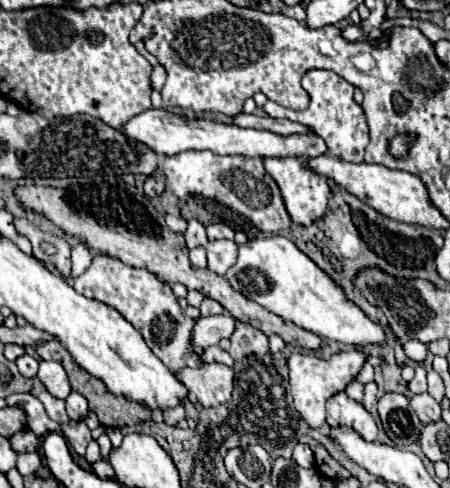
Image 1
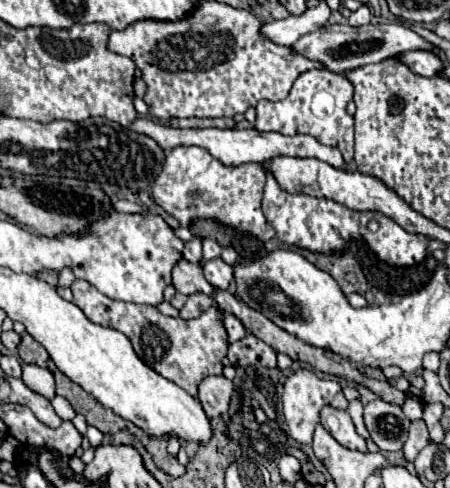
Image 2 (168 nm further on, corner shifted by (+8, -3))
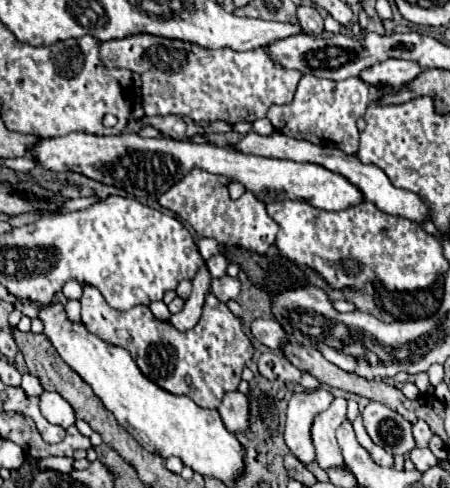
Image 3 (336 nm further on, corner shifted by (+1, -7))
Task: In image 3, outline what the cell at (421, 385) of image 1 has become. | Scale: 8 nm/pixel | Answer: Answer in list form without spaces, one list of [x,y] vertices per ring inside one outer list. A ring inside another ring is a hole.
[[[417,421],[413,425],[413,437],[415,437],[415,445],[417,447],[427,447],[429,445],[429,439],[431,439],[431,429],[427,427],[427,423]]]

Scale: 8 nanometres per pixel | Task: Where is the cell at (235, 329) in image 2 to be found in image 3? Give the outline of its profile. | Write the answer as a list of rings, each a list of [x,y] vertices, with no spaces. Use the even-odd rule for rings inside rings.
[[[255,319],[251,323],[251,331],[257,341],[261,341],[269,349],[283,349],[283,343],[287,341],[287,335],[283,327],[277,321],[265,321],[265,319]]]

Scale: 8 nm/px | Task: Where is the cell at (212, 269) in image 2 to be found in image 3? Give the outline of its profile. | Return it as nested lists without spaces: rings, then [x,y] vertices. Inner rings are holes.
[[[229,275],[211,281],[211,293],[213,293],[219,301],[223,301],[223,303],[227,303],[229,299],[237,299],[239,291],[241,291],[239,279],[233,279],[233,277],[229,277]]]

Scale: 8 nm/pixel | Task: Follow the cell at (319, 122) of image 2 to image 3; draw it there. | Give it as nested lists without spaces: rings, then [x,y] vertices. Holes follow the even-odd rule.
[[[303,75],[295,97],[287,105],[271,105],[267,119],[273,127],[285,135],[295,139],[307,139],[315,145],[331,145],[339,147],[341,151],[353,155],[359,147],[359,131],[355,127],[357,117],[365,115],[369,105],[369,87],[359,79],[351,77],[345,81],[331,81],[319,79],[315,75]]]

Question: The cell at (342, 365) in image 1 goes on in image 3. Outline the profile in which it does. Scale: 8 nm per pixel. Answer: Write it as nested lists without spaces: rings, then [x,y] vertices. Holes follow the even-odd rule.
[[[325,389],[295,393],[289,401],[287,423],[285,423],[285,443],[303,465],[315,459],[315,447],[311,443],[313,417],[325,411],[331,405],[331,401],[333,401],[333,395]]]

